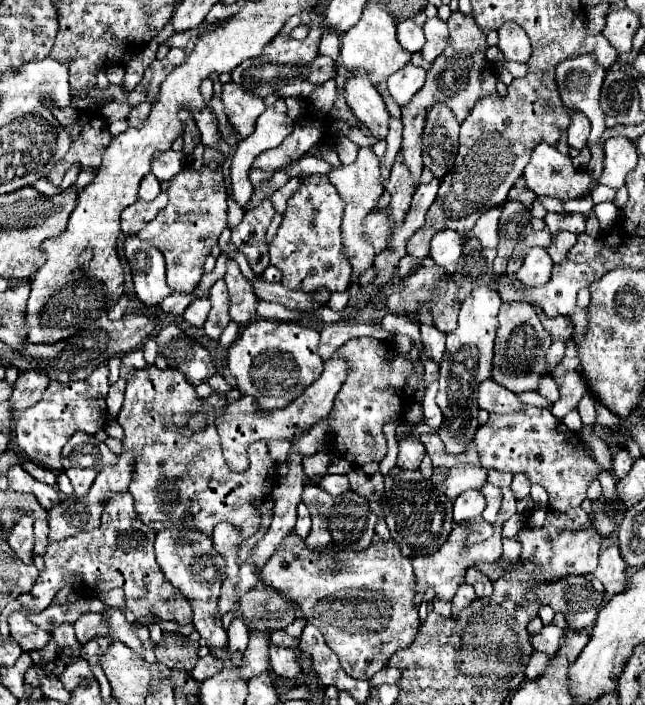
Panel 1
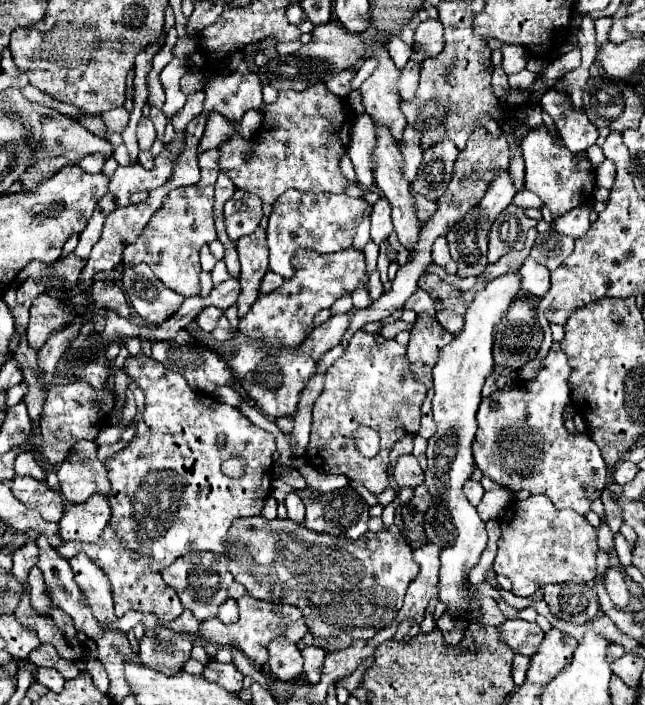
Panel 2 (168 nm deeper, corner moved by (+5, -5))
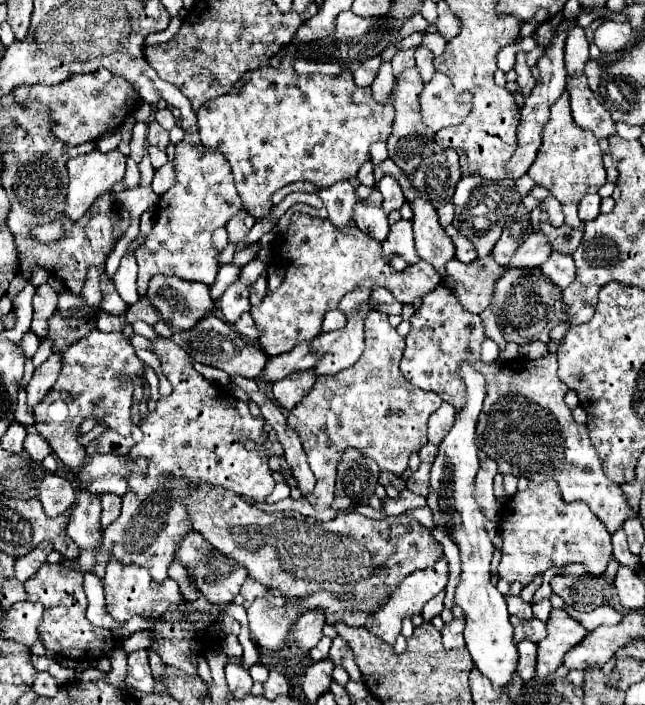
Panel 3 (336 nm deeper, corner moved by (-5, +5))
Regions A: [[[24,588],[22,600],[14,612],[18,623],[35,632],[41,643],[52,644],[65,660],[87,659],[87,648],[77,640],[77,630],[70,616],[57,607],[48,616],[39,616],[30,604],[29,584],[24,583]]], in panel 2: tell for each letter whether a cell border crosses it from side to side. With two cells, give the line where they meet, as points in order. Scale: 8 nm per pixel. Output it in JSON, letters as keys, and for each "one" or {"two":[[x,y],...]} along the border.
{"A":"one"}

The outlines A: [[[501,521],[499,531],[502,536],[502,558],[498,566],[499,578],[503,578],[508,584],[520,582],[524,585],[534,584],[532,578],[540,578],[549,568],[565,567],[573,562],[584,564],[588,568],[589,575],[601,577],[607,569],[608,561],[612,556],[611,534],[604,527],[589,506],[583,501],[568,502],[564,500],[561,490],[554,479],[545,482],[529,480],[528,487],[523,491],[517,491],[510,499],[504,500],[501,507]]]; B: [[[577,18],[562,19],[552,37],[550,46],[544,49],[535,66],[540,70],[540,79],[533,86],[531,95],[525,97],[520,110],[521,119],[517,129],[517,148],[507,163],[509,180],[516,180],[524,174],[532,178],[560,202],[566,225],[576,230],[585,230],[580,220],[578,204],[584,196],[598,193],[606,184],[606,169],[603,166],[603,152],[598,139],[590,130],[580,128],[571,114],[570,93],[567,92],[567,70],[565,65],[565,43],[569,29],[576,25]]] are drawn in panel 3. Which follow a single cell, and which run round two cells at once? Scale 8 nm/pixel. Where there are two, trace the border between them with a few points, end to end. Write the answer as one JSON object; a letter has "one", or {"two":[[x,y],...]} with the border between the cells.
{"A":"one","B":{"two":[[564,89],[551,104],[549,117],[541,130],[541,143],[527,173]]}}

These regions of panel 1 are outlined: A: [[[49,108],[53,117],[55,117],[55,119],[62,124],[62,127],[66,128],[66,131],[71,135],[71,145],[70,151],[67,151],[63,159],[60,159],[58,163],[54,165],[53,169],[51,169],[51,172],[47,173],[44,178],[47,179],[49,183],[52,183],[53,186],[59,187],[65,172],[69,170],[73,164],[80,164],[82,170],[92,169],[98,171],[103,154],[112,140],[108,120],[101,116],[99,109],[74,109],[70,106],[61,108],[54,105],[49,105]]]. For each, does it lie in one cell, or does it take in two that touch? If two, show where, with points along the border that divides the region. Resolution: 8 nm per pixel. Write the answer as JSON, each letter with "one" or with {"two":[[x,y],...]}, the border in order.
{"A":"one"}

